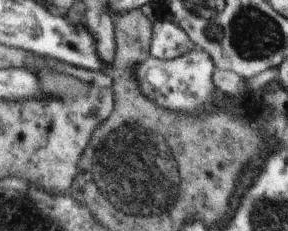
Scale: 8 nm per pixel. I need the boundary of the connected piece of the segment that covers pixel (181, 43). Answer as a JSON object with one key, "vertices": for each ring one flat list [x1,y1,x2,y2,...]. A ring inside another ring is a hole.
{"vertices":[[158,17,152,25,150,57,157,60,173,59,194,48,185,32,170,22,168,17]]}

